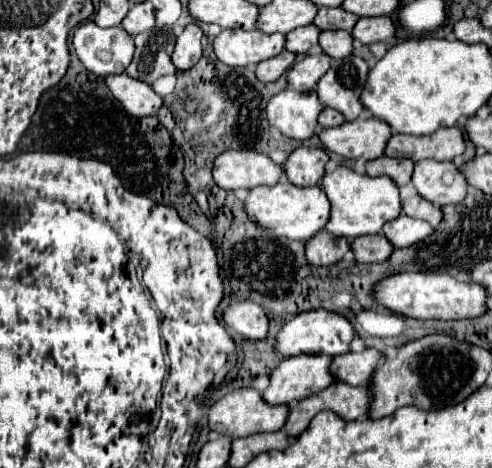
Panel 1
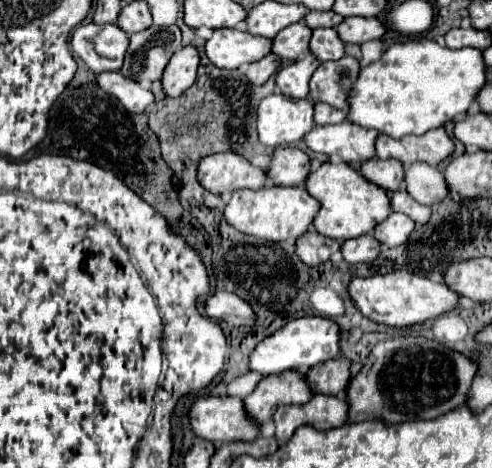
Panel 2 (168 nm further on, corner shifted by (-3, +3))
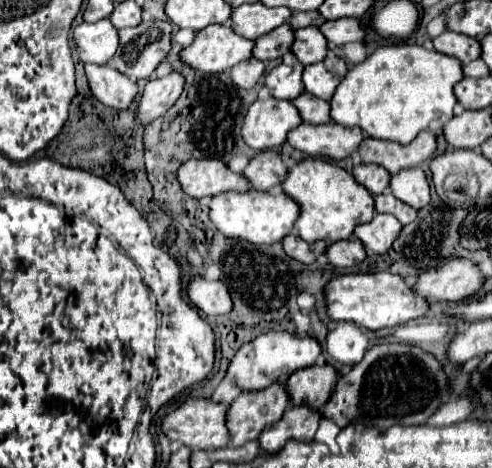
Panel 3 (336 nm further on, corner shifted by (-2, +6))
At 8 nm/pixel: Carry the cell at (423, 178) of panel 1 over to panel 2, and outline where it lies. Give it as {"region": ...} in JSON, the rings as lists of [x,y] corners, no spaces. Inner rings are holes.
{"region":[[[410,164],[410,168],[404,174],[406,192],[424,206],[436,204],[438,200],[448,196],[448,188],[444,182],[442,172],[428,164]]]}

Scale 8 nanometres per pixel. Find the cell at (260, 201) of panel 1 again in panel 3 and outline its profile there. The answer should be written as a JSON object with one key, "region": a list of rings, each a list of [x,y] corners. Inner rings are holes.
{"region":[[[249,189],[245,193],[227,191],[227,193],[215,195],[211,199],[209,209],[211,209],[209,213],[211,221],[223,235],[245,239],[257,245],[279,243],[285,235],[291,233],[293,221],[297,221],[297,201],[293,201],[291,197],[285,197],[285,193],[281,191],[257,191],[257,189]]]}

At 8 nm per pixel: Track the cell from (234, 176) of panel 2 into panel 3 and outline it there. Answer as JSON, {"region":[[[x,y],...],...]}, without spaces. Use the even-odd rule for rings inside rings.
{"region":[[[189,159],[177,171],[183,191],[191,197],[207,197],[225,191],[247,191],[245,175],[233,173],[221,159]]]}

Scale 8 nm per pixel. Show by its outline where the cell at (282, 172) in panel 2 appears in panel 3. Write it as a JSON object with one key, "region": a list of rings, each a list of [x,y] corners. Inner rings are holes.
{"region":[[[261,151],[251,159],[243,175],[255,189],[271,191],[271,187],[281,185],[281,177],[285,177],[285,171],[289,171],[289,167],[285,165],[279,151]]]}

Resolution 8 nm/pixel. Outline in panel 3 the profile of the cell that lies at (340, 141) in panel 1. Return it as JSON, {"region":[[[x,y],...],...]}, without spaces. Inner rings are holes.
{"region":[[[331,121],[325,125],[301,123],[289,133],[287,143],[309,155],[345,159],[359,149],[363,139],[365,135],[361,133],[361,129],[349,129]]]}

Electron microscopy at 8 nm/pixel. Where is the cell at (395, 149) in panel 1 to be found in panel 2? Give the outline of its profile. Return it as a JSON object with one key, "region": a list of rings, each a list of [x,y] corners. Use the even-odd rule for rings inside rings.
{"region":[[[434,128],[426,136],[404,136],[402,140],[390,140],[390,136],[376,138],[376,158],[400,160],[404,166],[414,162],[426,162],[436,166],[454,152],[454,142],[444,128]]]}

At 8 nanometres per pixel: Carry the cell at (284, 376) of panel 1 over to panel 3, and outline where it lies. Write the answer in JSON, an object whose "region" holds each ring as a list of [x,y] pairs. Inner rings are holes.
{"region":[[[269,385],[269,389],[263,389],[261,393],[241,393],[227,411],[233,445],[239,447],[247,441],[257,439],[261,435],[261,429],[265,429],[271,423],[277,423],[287,407],[289,407],[289,397],[285,397],[285,385]]]}

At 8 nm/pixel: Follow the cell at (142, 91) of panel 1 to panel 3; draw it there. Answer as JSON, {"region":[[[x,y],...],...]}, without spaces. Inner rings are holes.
{"region":[[[85,65],[89,87],[93,95],[109,107],[129,109],[133,99],[139,93],[137,83],[129,81],[123,73],[117,73],[111,65]]]}

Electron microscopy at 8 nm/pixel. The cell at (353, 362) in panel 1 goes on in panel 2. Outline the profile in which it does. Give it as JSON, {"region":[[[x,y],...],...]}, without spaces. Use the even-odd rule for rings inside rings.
{"region":[[[334,358],[306,370],[306,384],[312,394],[338,396],[346,390],[350,380],[350,360]]]}

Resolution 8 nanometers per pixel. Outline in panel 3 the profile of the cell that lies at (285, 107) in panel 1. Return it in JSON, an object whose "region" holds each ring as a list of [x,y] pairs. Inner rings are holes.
{"region":[[[269,97],[255,101],[243,121],[241,135],[245,143],[257,151],[275,149],[287,141],[287,133],[301,125],[301,115],[291,101]]]}

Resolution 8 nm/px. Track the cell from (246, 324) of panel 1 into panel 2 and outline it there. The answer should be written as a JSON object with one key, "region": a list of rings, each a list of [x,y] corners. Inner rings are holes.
{"region":[[[216,290],[204,302],[204,310],[212,320],[222,320],[228,326],[254,324],[254,312],[252,312],[250,304],[226,290]]]}

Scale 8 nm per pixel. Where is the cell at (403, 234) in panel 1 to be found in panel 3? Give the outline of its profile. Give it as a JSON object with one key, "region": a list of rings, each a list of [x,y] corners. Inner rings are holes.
{"region":[[[377,213],[373,217],[373,221],[363,223],[355,229],[355,237],[363,241],[365,249],[381,255],[387,253],[389,247],[393,245],[393,241],[397,239],[397,233],[401,233],[403,225],[397,221],[397,217],[389,215],[389,213]]]}

